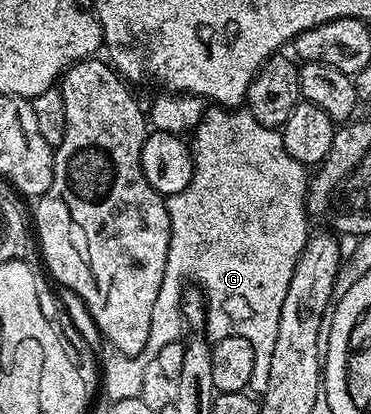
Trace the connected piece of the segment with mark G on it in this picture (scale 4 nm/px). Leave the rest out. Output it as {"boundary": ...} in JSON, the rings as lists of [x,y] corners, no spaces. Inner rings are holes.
{"boundary":[[[224,107],[205,108],[198,127],[191,134],[190,152],[190,183],[166,201],[170,227],[166,269],[158,299],[154,299],[154,315],[150,315],[150,333],[144,353],[154,355],[166,347],[166,343],[181,340],[184,277],[193,277],[206,302],[207,331],[216,339],[241,337],[254,347],[254,375],[250,375],[250,386],[262,387],[270,375],[270,355],[274,351],[282,299],[286,299],[286,287],[290,287],[294,267],[310,236],[310,218],[306,212],[310,177],[304,174],[307,173],[305,166],[286,153],[281,130],[258,123],[244,107],[231,111]]]}

